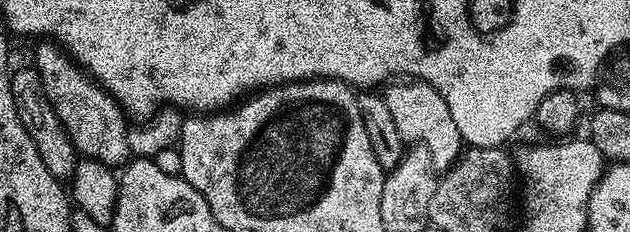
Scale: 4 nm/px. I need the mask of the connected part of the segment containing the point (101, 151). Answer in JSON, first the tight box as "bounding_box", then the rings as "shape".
{"bounding_box":[33,39,132,167],"shape":[[[50,39],[40,40],[36,45],[39,46],[35,49],[33,67],[41,75],[43,93],[57,111],[57,119],[61,119],[76,154],[112,167],[126,165],[132,156],[127,134],[129,121],[121,106],[87,70],[75,64],[62,45]]]}

